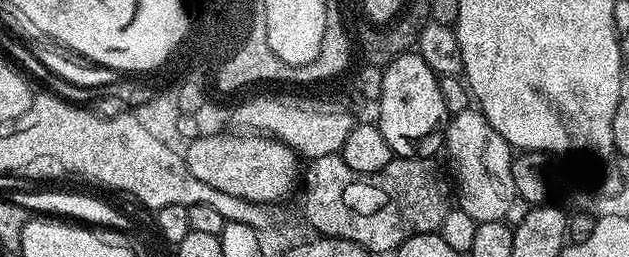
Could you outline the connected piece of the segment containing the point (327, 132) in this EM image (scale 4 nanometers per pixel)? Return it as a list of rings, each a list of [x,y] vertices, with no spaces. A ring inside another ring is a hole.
[[[274,94],[271,98],[254,98],[251,102],[236,107],[230,122],[235,131],[277,138],[303,159],[313,160],[339,153],[344,140],[348,140],[348,132],[352,132],[356,124],[356,118],[344,107],[321,102],[318,98],[293,98],[290,94]]]

